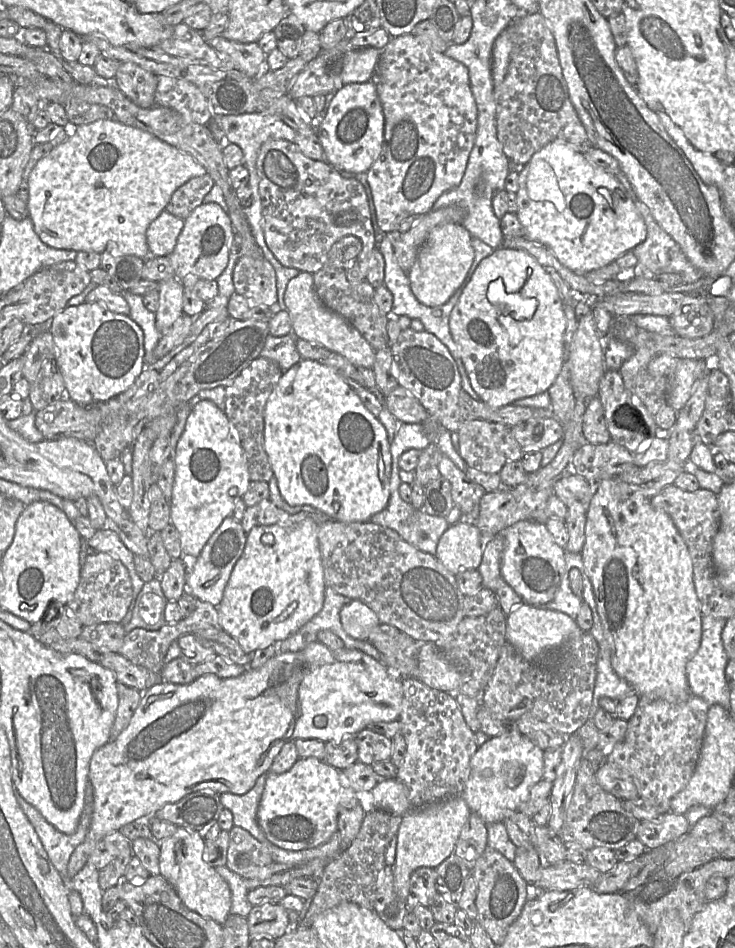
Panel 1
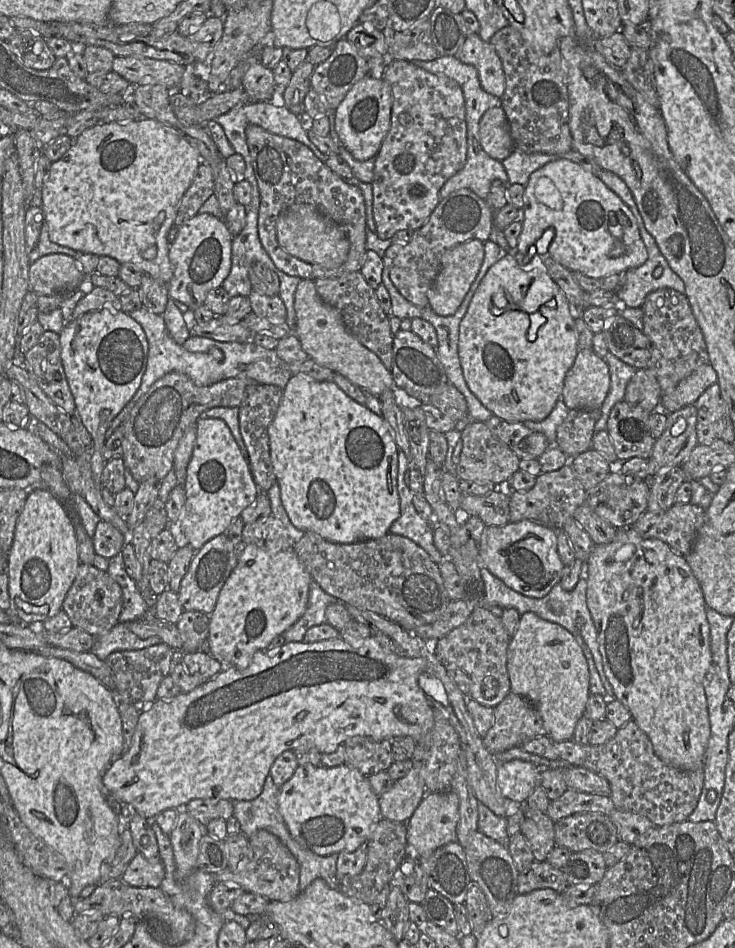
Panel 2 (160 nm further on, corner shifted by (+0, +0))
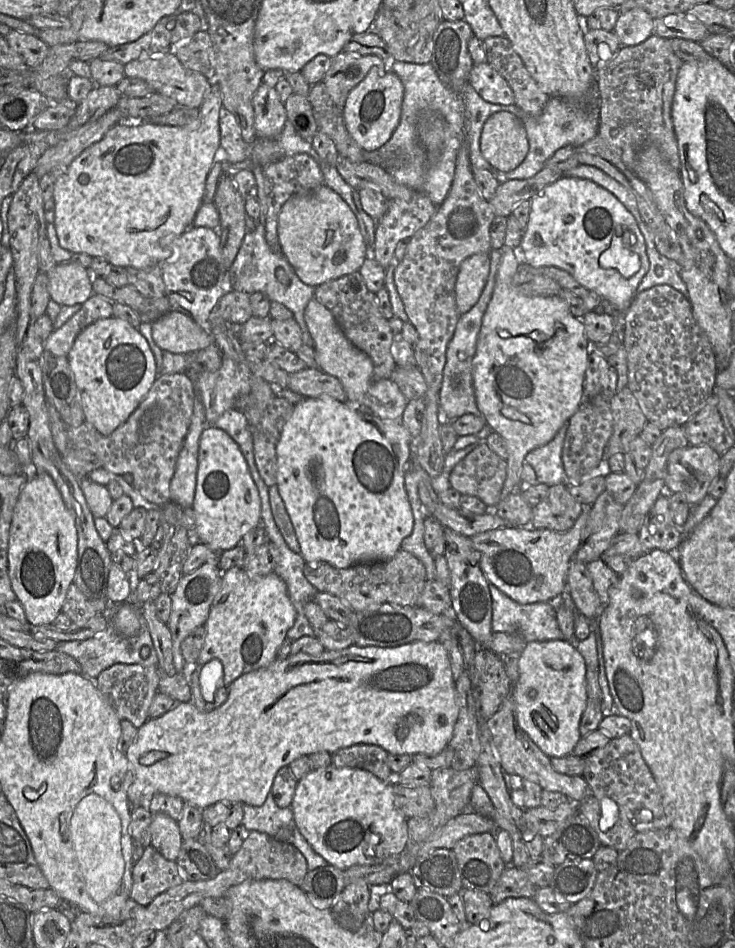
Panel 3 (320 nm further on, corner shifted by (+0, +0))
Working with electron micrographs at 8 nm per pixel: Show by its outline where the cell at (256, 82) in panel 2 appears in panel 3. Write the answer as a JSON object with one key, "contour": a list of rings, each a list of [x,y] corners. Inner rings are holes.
{"contour":[[[262,83],[254,94],[252,102],[256,136],[274,138],[280,135],[288,117],[276,88]]]}

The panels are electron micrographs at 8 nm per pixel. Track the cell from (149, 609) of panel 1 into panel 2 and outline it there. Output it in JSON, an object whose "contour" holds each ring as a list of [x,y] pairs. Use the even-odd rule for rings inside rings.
{"contour":[[[122,622],[117,623],[103,635],[96,637],[95,645],[90,651],[101,660],[106,660],[111,653],[116,651],[140,650],[162,643],[158,636],[145,639],[138,637]]]}

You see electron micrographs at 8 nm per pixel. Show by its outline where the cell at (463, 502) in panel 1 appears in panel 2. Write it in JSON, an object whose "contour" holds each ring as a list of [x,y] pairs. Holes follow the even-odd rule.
{"contour":[[[501,482],[485,495],[462,494],[460,508],[480,518],[486,526],[502,526],[510,522],[511,491],[507,482]]]}

